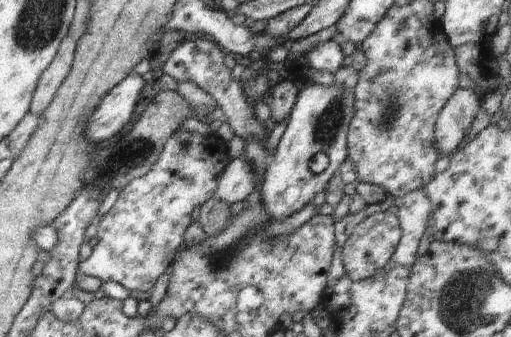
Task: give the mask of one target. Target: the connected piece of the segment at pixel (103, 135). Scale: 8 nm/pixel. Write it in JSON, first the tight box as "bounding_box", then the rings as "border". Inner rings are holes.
{"bounding_box":[85,73,145,145],"border":[[[130,73],[101,99],[85,129],[89,142],[100,145],[120,135],[124,125],[132,121],[138,95],[145,83],[140,74]]]}

